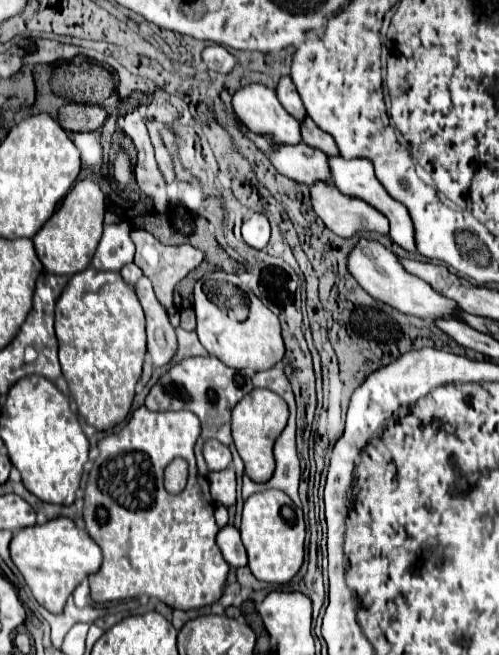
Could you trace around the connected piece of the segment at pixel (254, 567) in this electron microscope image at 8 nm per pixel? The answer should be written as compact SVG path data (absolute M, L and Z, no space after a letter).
M267 489L251 495L243 505L239 531L249 555L249 569L259 581L283 585L297 575L305 555L305 523L303 511L283 491Z

